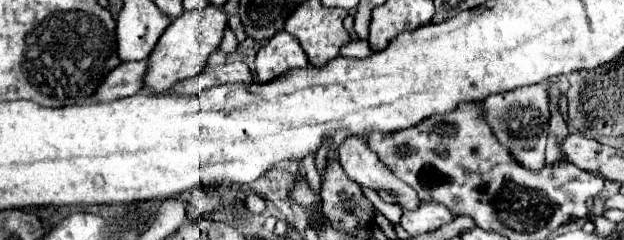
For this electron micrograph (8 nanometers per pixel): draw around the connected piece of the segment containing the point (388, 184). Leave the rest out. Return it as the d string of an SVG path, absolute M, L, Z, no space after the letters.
M364 138L348 140L348 144L342 144L338 152L340 152L338 162L350 180L360 184L362 188L388 192L404 210L420 208L418 194L412 188L408 188L408 184L392 176L392 172L388 172L388 168L384 168L380 160L376 160L376 154L368 148Z

